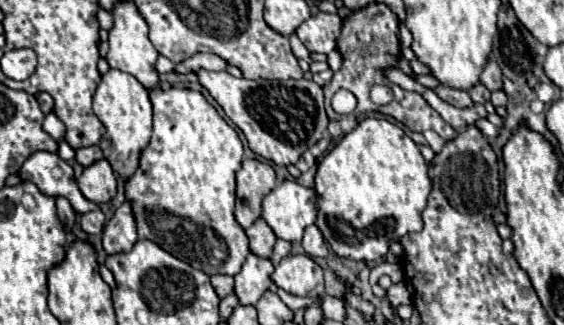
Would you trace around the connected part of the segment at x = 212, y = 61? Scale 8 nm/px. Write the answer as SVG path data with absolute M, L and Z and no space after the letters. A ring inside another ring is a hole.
M196 53L196 55L184 59L182 63L178 63L178 65L174 67L176 73L192 73L192 71L200 71L200 69L222 71L222 69L226 69L226 63L222 63L222 59L218 59L218 55Z

